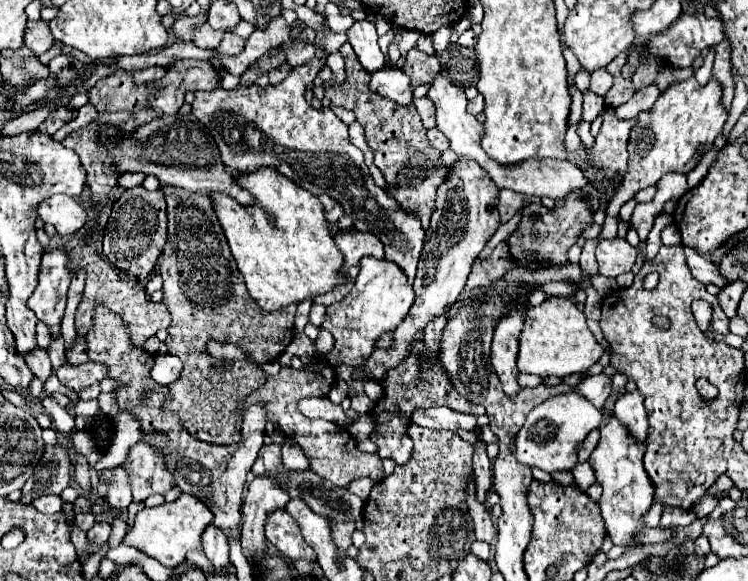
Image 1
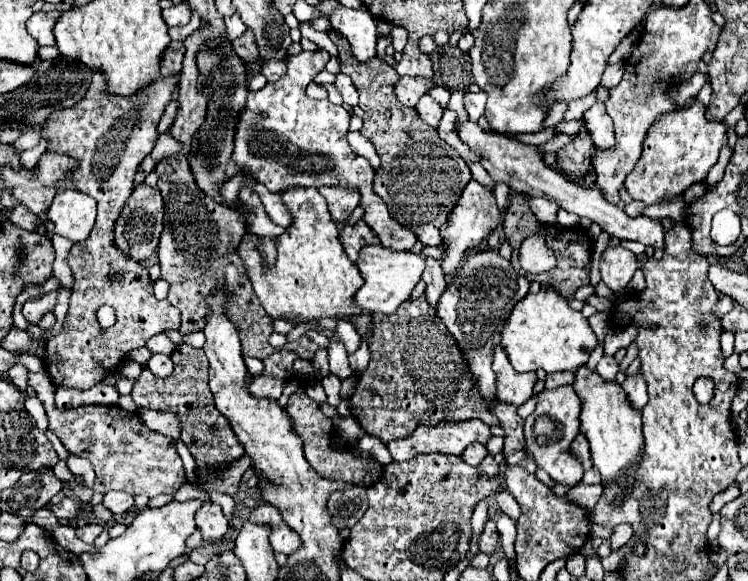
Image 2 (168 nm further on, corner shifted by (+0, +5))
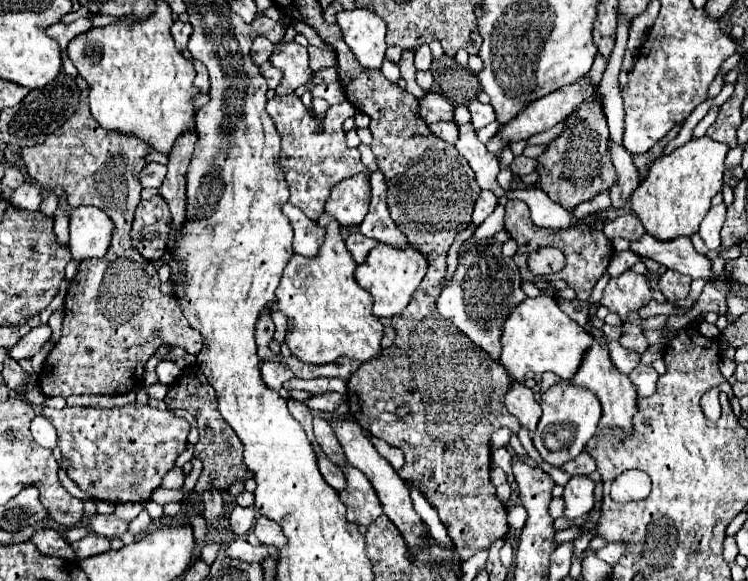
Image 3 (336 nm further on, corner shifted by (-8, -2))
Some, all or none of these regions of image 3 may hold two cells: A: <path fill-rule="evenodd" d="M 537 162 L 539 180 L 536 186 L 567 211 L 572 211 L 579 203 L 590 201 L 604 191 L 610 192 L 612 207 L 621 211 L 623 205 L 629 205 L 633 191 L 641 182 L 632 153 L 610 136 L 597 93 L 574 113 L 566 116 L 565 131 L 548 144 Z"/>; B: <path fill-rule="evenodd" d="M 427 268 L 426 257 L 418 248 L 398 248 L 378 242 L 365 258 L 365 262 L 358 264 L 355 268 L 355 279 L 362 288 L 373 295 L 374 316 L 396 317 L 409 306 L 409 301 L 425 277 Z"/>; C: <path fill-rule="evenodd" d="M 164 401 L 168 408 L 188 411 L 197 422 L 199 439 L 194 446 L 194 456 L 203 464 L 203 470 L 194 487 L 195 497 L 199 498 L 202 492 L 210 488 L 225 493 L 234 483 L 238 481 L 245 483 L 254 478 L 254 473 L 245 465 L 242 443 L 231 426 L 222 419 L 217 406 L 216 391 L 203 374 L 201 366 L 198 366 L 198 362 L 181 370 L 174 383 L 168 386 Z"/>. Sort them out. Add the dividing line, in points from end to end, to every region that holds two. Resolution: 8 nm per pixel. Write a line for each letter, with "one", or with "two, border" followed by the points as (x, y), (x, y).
A: two, border (610, 136), (607, 139), (607, 149), (616, 172), (616, 178), (608, 190)
B: one
C: one

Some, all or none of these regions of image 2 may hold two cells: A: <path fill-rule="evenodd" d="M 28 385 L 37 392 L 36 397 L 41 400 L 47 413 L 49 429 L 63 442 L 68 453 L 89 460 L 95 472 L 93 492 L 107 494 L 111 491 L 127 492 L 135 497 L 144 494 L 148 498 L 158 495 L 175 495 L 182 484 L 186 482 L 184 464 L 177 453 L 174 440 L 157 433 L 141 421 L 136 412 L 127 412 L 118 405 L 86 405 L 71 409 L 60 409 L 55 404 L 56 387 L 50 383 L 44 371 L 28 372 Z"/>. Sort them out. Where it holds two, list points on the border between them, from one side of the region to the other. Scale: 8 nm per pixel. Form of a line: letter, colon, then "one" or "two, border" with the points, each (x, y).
A: one

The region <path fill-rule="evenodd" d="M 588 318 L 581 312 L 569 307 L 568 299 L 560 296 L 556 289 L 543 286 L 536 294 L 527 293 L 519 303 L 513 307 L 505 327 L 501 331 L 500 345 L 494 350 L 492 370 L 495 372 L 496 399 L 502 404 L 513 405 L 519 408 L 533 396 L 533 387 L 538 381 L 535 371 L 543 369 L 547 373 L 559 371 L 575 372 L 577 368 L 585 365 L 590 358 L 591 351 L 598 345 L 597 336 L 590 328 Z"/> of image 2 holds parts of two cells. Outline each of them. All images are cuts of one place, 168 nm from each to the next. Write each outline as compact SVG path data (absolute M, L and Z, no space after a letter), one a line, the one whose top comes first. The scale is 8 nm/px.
M543 286L536 294L527 293L513 307L501 331L500 346L517 372L540 368L547 373L563 370L575 372L587 363L591 351L598 345L597 336L587 319L581 312L572 310L568 299L560 296L556 289Z
M500 345L494 350L492 370L496 377L495 401L519 408L533 396L533 387L538 381L536 372L517 372L509 363L509 358Z

